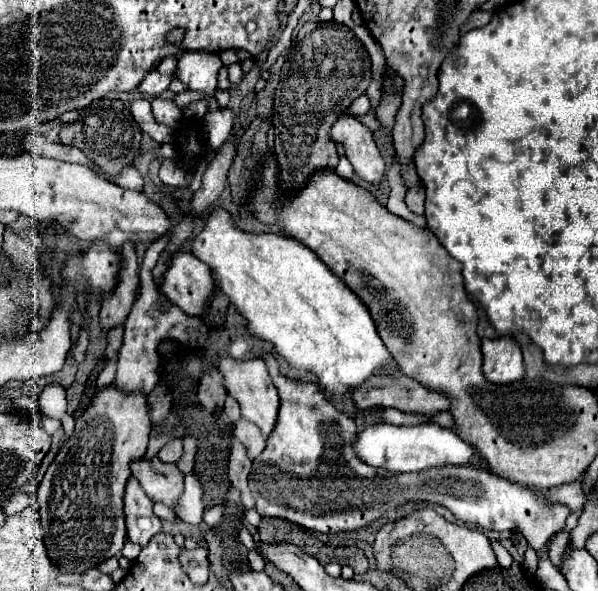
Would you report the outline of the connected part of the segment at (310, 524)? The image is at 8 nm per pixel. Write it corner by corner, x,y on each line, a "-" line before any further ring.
263,356
267,362
269,374
273,378
275,388
279,390
281,408
277,426
267,442
267,448
253,460
251,474
249,474
249,490
255,498
255,510
261,516
275,516
285,518
289,522
295,522
299,526
305,526
315,532
341,532
341,530
357,530
367,528
373,522
385,518
395,508
403,506
405,502
431,502
445,506
451,510
451,514
465,524
479,526
483,530
519,530
527,538
527,542
539,552
543,544
565,526
565,518
569,516
569,510
563,506
547,508
541,504
529,488
523,488
519,484
513,484
505,478
499,478
495,474
489,474
485,468
455,468
455,466
443,466
443,468
425,468
421,472
387,472
373,468
365,462
361,462
353,450
353,438
357,424
353,418
339,412
321,392
321,388
315,382
295,382
287,380
279,374
277,360
273,356

